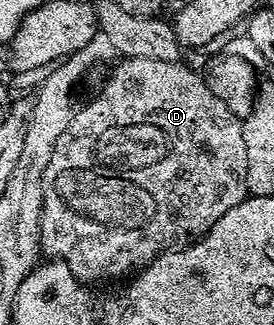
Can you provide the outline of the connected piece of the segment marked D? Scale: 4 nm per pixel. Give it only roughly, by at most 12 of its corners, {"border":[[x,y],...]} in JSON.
{"border":[[125,58],[42,176],[84,284],[249,197],[244,123],[183,61]]}

